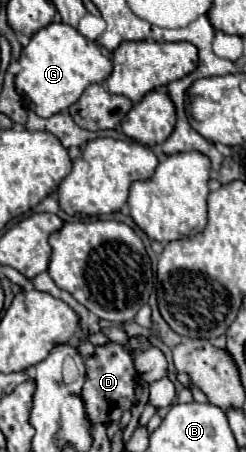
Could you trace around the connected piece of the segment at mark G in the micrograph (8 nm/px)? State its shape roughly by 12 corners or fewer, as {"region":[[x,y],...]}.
{"region":[[62,22],[22,48],[16,92],[42,118],[66,110],[112,62]]}

